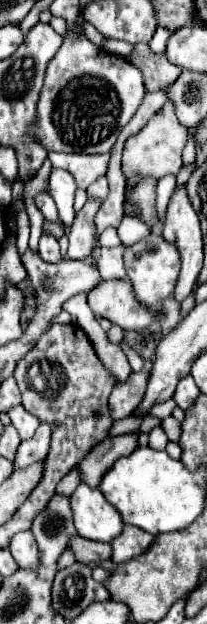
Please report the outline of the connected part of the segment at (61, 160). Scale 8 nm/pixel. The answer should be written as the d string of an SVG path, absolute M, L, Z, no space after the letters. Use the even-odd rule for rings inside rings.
M49 152L49 160L53 168L63 168L73 174L79 188L87 188L91 182L95 182L99 176L107 172L109 154L99 156L83 156L83 154L61 154L61 152Z

